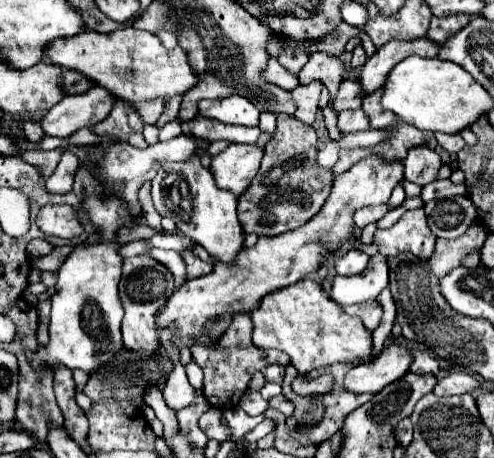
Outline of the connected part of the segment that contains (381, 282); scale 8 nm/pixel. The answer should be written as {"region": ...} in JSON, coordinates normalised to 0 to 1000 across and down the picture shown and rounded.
{"region":[[[773,557],[749,561],[749,579],[713,605],[680,600],[668,648],[684,666],[717,666],[733,657],[757,657],[773,631],[785,627],[785,574]]]}

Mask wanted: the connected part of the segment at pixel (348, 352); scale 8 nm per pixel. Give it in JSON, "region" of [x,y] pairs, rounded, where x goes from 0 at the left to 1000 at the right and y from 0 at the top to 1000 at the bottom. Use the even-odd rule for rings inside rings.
{"region":[[[628,609],[538,644],[506,692],[514,701],[514,753],[575,766],[603,814],[623,814],[672,793],[749,788],[761,775],[753,727],[733,710],[733,701],[696,683],[672,653],[664,653],[652,622]]]}

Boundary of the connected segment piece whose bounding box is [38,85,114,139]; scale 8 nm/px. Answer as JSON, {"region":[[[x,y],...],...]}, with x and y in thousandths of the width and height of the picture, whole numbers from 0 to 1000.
{"region":[[[190,186],[166,207],[134,207],[117,229],[89,247],[77,269],[93,295],[134,303],[158,282],[206,264],[223,247],[227,221],[231,212],[215,194]]]}

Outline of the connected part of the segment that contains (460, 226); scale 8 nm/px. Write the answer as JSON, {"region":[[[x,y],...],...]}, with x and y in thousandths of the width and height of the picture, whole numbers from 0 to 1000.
{"region":[[[939,426],[866,439],[858,461],[874,509],[899,522],[931,517],[968,478],[968,452]]]}

